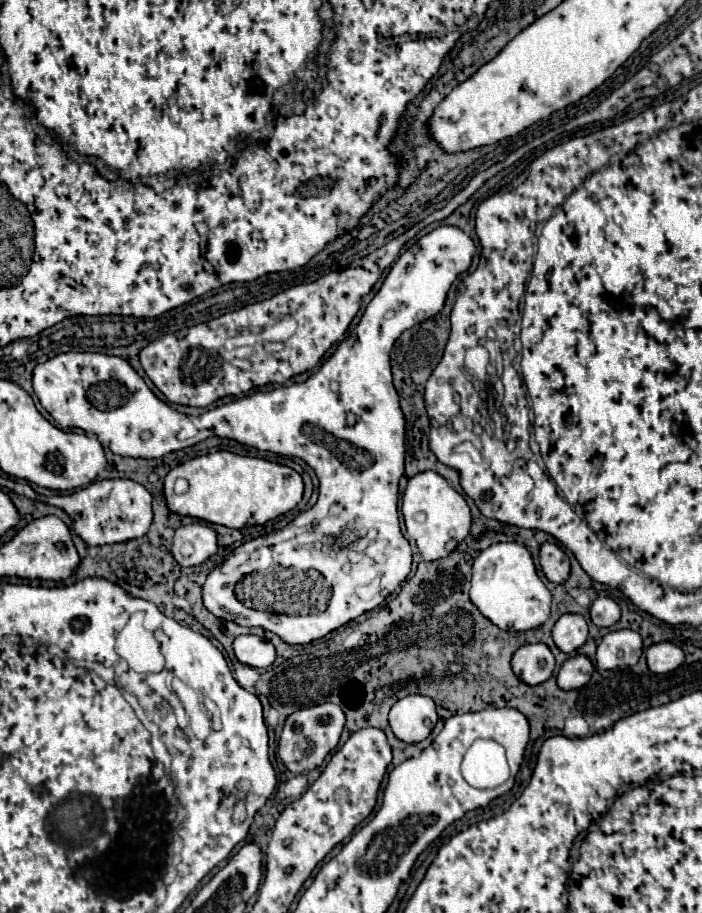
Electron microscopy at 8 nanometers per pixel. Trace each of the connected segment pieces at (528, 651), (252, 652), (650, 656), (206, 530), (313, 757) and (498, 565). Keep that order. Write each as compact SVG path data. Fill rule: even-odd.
M541 642L525 644L519 650L515 650L511 668L515 676L521 678L525 684L537 686L551 678L553 668L555 668L555 658L551 650Z
M237 636L233 642L233 652L241 664L253 668L267 668L275 660L273 644L259 636Z
M659 642L659 644L653 644L649 650L647 650L647 666L651 672L655 674L665 674L665 672L671 672L675 668L679 668L685 660L685 654L681 648L677 648L675 644L671 642Z
M187 524L175 530L173 556L181 566L197 566L217 552L217 532L211 526Z
M331 702L293 712L291 716L287 716L281 738L279 738L279 758L281 758L281 762L291 772L297 772L297 774L317 768L325 760L325 756L337 746L339 736L343 732L343 726L345 726L345 714L339 706L335 706Z
M517 542L493 544L475 558L469 596L479 612L501 630L531 630L549 618L551 592L537 576L529 550Z

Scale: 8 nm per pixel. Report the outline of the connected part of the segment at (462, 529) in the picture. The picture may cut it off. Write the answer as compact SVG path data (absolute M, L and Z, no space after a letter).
M433 470L409 478L401 504L403 520L409 538L415 540L423 560L441 560L451 554L451 548L461 544L469 534L471 512L465 498L449 486L449 482Z

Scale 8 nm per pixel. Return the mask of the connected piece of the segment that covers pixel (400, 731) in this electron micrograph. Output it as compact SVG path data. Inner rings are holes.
M405 696L403 700L397 700L389 712L389 726L393 734L407 744L417 744L425 740L435 724L435 702L427 696Z

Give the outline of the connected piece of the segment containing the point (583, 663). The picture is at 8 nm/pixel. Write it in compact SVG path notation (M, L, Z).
M583 654L573 656L573 658L565 660L565 664L561 666L561 670L557 674L557 686L561 690L577 690L591 680L593 670L595 668L587 656L583 656Z

